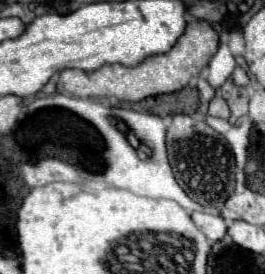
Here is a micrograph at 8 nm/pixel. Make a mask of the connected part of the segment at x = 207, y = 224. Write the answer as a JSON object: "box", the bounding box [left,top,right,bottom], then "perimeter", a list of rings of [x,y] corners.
{"box":[193,213,227,241],"perimeter":[[[193,213],[193,221],[211,241],[221,241],[227,235],[227,223],[223,217],[209,213]]]}

